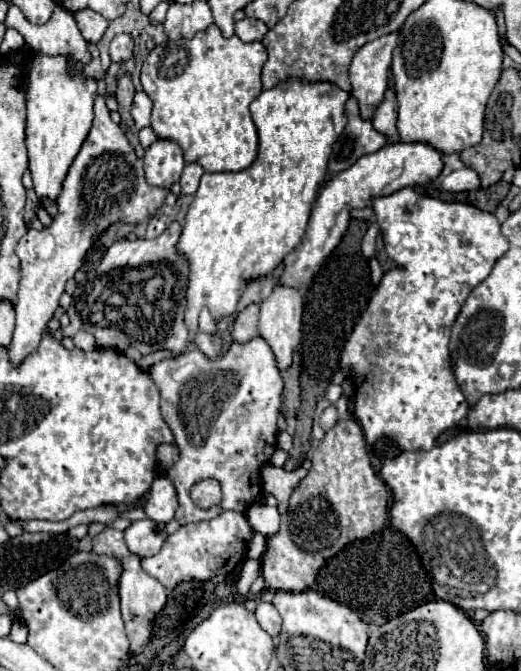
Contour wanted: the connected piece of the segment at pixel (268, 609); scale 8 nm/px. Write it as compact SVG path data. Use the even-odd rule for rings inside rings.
M259 603L257 605L257 611L255 611L255 617L259 621L259 625L273 637L277 639L279 631L281 631L281 615L279 611L271 605L271 603Z

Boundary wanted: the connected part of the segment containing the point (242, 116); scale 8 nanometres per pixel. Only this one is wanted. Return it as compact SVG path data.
M217 25L195 33L191 39L181 39L155 47L143 63L141 85L153 101L151 127L157 137L175 141L185 155L185 163L199 163L207 173L243 171L247 169L259 149L257 127L251 119L249 105L261 93L261 67L267 61L263 43L243 43L237 35L225 39Z

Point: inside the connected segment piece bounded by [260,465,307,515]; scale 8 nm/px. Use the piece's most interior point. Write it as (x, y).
(280, 483)

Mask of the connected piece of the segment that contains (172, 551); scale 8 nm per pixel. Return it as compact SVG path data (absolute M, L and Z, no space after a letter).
M221 511L211 521L183 525L177 533L167 537L157 555L141 559L141 565L151 577L159 579L167 589L173 589L177 583L183 581L213 581L215 597L221 601L233 595L231 575L243 565L247 543L251 541L251 537L253 531L243 513Z

